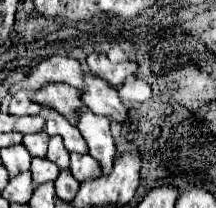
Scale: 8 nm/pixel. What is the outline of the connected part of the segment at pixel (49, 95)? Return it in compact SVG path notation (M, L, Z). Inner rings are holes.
M50 84L38 92L30 92L34 102L56 110L70 124L78 126L78 110L84 106L80 100L80 92L66 84Z

